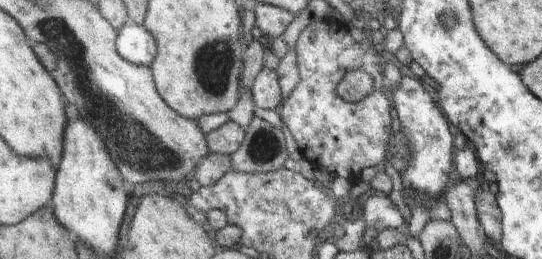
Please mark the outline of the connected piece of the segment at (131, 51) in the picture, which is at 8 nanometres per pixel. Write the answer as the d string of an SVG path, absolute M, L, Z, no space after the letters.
M131 21L119 31L118 47L125 59L149 67L157 53L157 44L148 27Z

